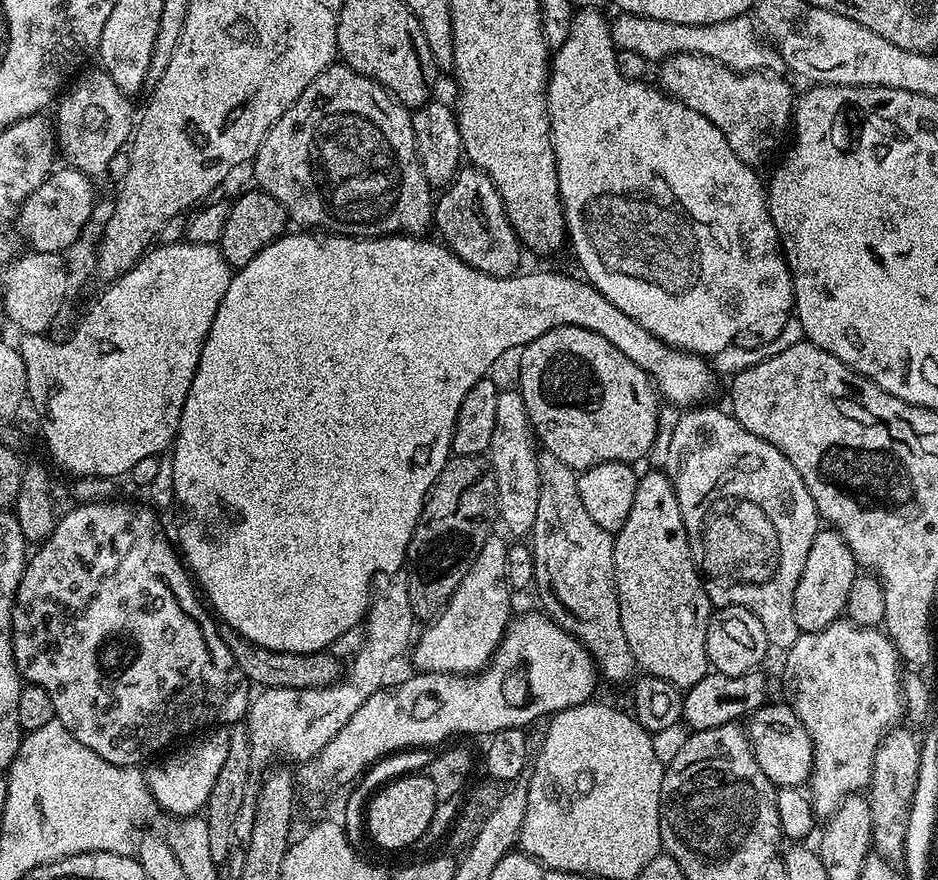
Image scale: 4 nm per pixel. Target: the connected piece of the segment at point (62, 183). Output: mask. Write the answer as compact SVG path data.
M60 166L53 171L26 198L26 202L16 215L14 228L20 231L19 239L33 252L59 252L67 253L67 248L79 238L84 232L84 227L88 224L88 219L92 216L92 207L96 204L96 192L92 189L93 177L78 169L67 166Z

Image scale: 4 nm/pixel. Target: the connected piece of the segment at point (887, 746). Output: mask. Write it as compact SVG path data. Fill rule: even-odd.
M898 726L884 736L872 760L868 790L872 818L872 846L885 860L899 863L904 856L906 827L914 806L919 776L920 744L912 733Z

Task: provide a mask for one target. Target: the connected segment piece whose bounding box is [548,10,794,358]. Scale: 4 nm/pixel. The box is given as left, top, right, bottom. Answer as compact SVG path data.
M580 10L571 17L568 40L555 49L550 56L550 75L548 78L548 117L552 131L554 158L558 170L558 190L564 207L564 227L570 237L570 248L576 251L583 275L589 284L612 302L624 314L630 314L634 322L646 326L650 334L664 340L672 347L686 352L695 352L705 358L715 358L718 350L726 350L737 339L739 332L755 326L767 316L780 316L791 313L792 272L780 247L780 235L768 213L768 194L765 181L756 177L757 169L751 164L743 164L730 150L730 142L698 110L686 106L680 100L669 96L659 87L644 84L643 79L631 80L618 70L617 49L611 40L609 21L600 10Z

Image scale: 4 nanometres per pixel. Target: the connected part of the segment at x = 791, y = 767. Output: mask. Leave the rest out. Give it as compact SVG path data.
M765 702L757 712L747 717L746 735L752 741L752 752L758 766L762 766L762 774L766 774L772 784L800 788L807 785L812 778L812 739L791 703L772 703Z

